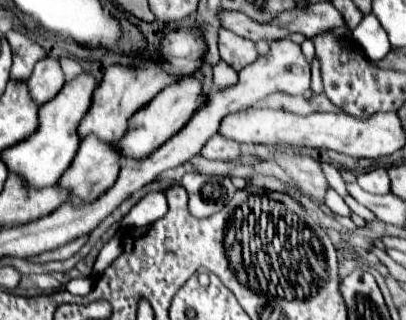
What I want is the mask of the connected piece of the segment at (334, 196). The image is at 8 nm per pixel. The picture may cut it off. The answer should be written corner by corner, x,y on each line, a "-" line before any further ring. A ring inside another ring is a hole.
328,189
328,193
326,193
326,205
328,205
334,213
338,213
338,215
344,215
344,217
350,217
350,215
352,215
350,207
344,203
344,199
342,199
334,189

